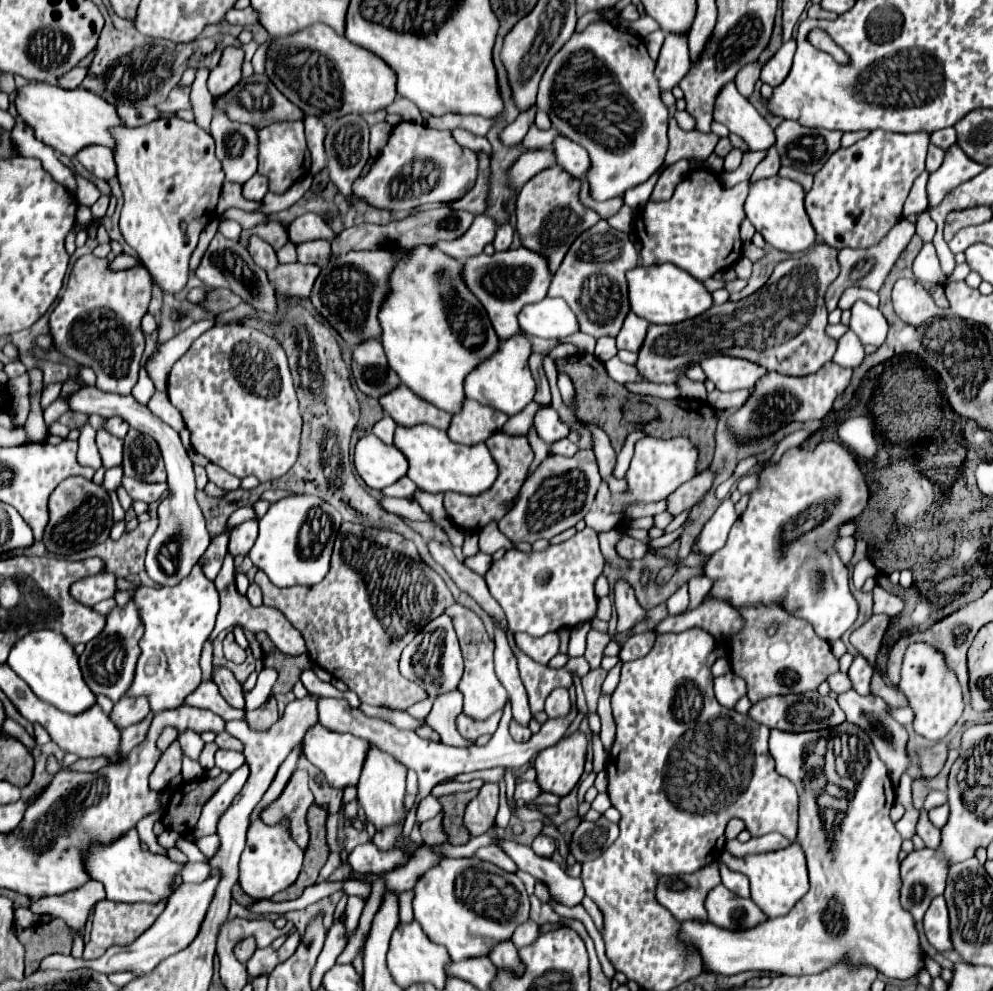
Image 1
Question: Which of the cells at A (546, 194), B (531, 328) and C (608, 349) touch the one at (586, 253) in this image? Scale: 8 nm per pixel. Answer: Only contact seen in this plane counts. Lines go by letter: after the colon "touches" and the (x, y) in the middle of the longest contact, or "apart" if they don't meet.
A: touches (572, 243)
B: touches (569, 307)
C: touches (606, 336)

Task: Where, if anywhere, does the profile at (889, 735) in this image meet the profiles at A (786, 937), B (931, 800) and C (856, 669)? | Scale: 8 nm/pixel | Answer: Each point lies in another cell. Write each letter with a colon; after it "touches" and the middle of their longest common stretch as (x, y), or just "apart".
A: touches (875, 749)
B: apart
C: touches (859, 692)

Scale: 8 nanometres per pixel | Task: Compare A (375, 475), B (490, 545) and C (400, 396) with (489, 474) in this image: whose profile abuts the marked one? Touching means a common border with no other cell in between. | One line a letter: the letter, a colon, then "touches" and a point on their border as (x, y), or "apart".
A: touches (404, 456)
B: apart
C: touches (419, 424)

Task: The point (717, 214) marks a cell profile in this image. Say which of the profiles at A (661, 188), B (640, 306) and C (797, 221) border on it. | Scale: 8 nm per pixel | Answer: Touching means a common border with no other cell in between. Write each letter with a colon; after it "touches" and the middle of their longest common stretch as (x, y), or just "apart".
A: touches (673, 192)
B: touches (676, 266)
C: touches (744, 200)

